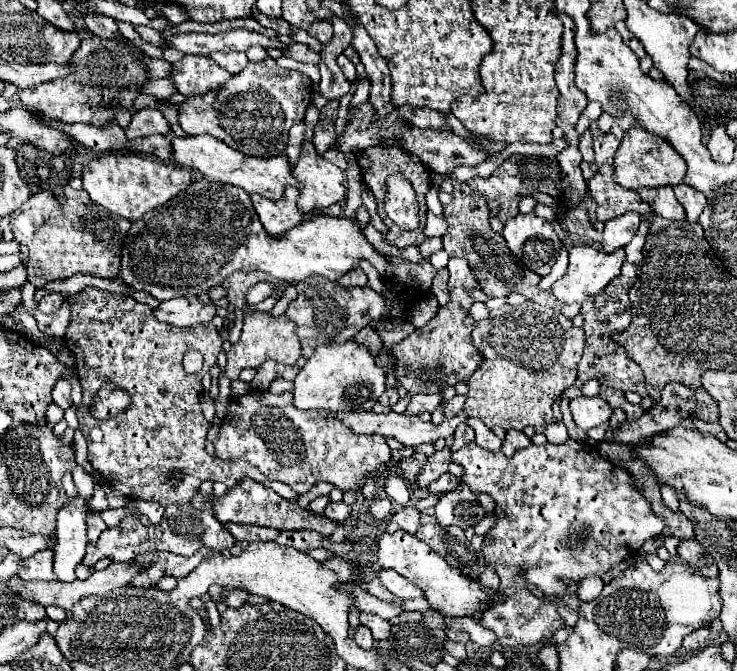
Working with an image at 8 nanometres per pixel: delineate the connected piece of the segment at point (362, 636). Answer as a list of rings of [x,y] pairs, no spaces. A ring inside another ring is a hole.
[[[359,625],[359,627],[351,629],[351,637],[363,649],[371,649],[373,647],[373,637],[369,633],[369,627],[365,627],[365,625]]]

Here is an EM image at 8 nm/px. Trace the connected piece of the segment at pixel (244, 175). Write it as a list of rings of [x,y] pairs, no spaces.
[[[169,133],[167,137],[171,139],[171,145],[173,145],[173,159],[179,165],[197,169],[199,173],[203,173],[205,177],[211,177],[215,181],[241,187],[249,195],[259,193],[261,197],[267,197],[271,201],[279,201],[285,193],[285,185],[293,185],[293,187],[301,189],[301,183],[293,177],[293,167],[291,167],[285,153],[271,157],[271,159],[261,159],[261,157],[249,157],[249,155],[243,155],[239,151],[233,151],[223,141],[219,141],[211,135],[175,137],[173,133]]]

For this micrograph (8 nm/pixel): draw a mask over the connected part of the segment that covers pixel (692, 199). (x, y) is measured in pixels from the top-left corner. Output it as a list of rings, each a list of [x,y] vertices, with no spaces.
[[[679,183],[679,185],[675,185],[673,189],[675,189],[675,195],[677,195],[679,203],[683,205],[683,209],[685,209],[685,213],[687,213],[687,221],[689,221],[689,223],[697,223],[701,211],[703,211],[705,205],[707,205],[705,195],[699,193],[699,191],[695,191],[693,187],[689,187],[689,185],[685,185],[685,183]]]

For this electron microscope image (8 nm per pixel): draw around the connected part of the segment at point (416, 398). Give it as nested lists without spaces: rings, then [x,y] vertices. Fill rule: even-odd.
[[[441,391],[435,393],[435,395],[423,395],[423,393],[413,395],[411,403],[405,409],[405,415],[417,415],[417,413],[423,413],[423,411],[433,413],[437,409],[437,405],[441,403],[441,399],[443,399],[443,393]]]

